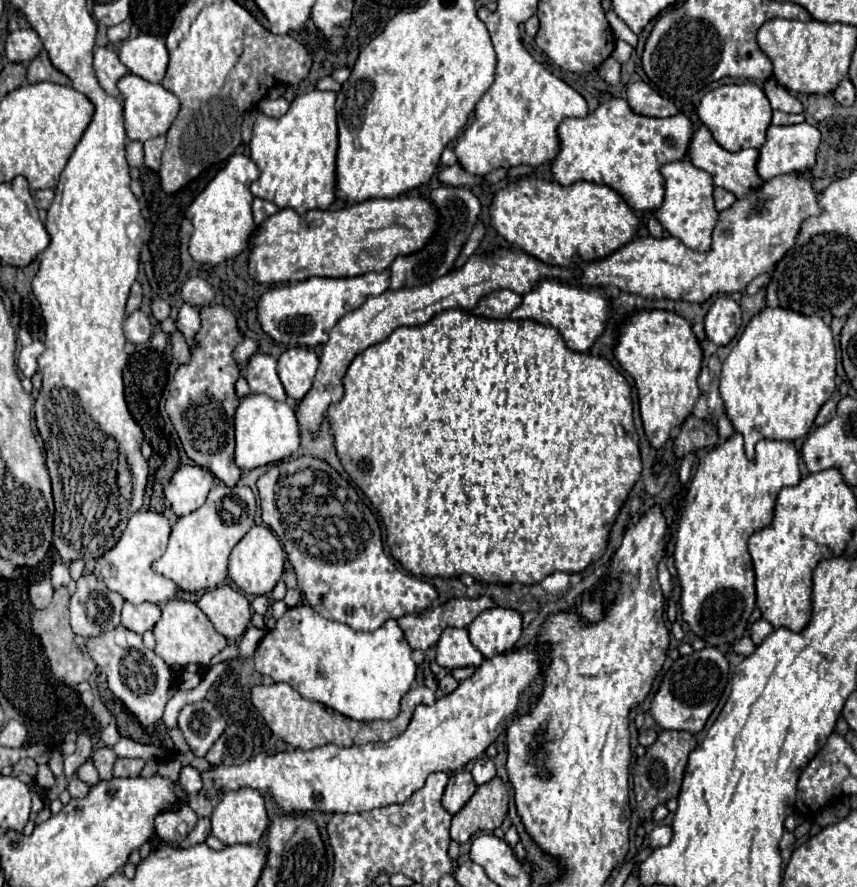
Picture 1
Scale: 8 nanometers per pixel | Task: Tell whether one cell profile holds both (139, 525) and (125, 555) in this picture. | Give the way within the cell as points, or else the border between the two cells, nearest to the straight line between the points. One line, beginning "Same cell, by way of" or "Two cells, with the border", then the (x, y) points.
Same cell, by way of (134, 540)

